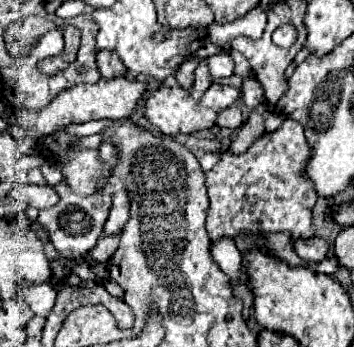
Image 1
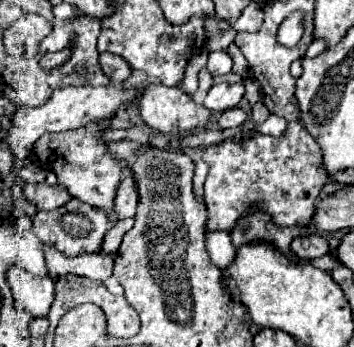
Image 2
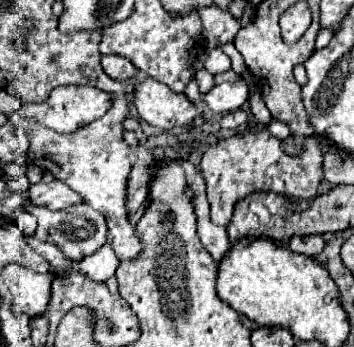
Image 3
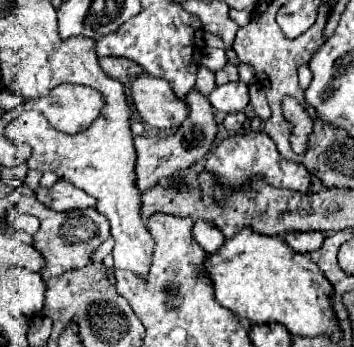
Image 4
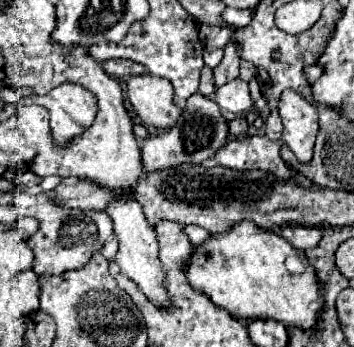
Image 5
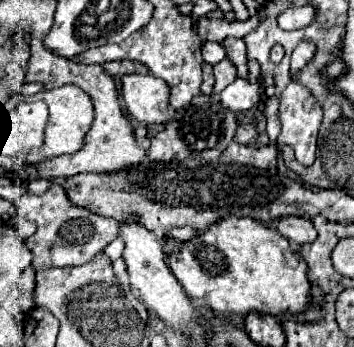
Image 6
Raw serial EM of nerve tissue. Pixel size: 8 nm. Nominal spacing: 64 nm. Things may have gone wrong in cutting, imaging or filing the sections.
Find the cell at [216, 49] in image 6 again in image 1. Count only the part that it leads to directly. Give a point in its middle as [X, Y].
[221, 65]

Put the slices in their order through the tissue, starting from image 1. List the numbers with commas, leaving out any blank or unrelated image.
1, 2, 3, 4, 5, 6

